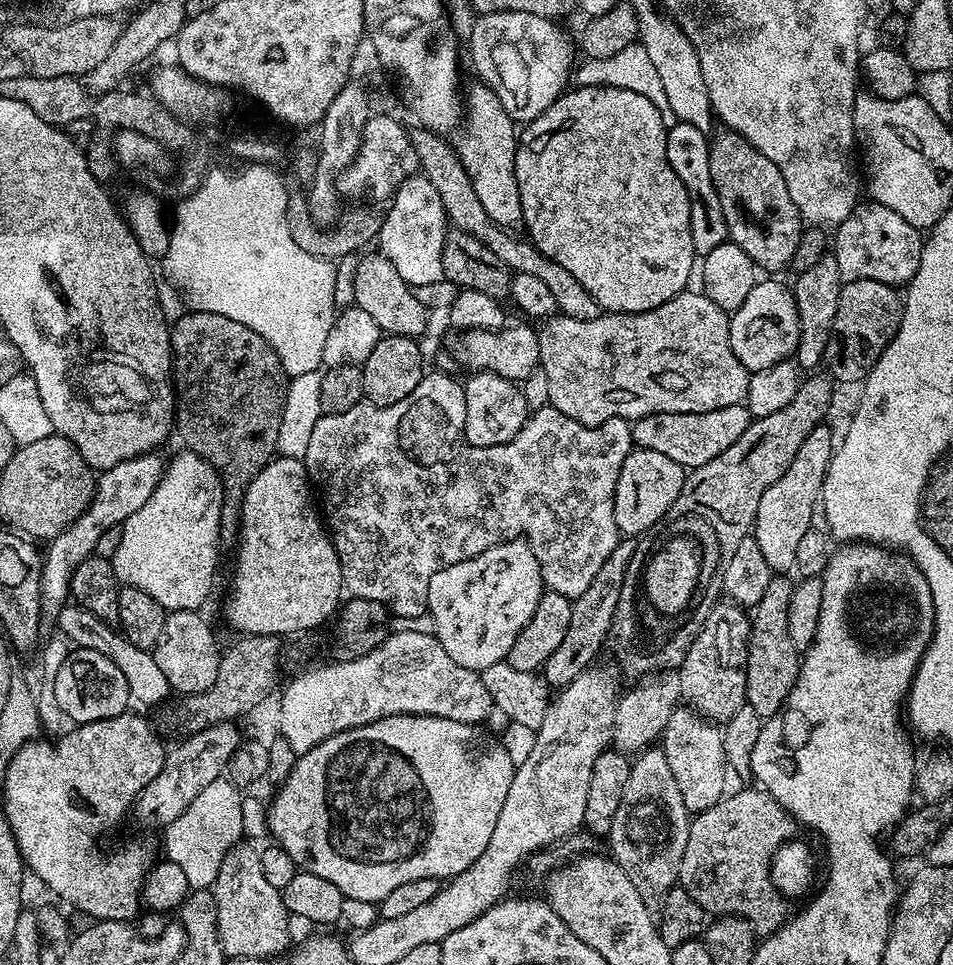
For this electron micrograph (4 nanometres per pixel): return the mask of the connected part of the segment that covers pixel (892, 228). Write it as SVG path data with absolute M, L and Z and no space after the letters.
M861 202L852 211L850 218L834 228L834 255L841 281L873 280L893 286L906 286L914 274L918 274L924 241L921 229L910 226L910 222L894 214L890 206Z

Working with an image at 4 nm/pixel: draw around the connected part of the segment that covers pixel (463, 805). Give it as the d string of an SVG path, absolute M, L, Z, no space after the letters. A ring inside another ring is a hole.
M391 716L390 718L381 718L378 722L370 722L366 726L358 726L334 734L330 738L326 738L326 742L314 746L314 750L299 753L296 765L290 770L289 776L275 789L277 792L276 797L272 800L272 813L268 816L268 828L272 831L271 839L284 848L286 854L290 854L290 858L294 858L297 869L318 874L318 878L326 878L326 882L334 882L334 886L338 886L338 890L342 890L344 897L349 900L379 905L380 900L386 898L386 894L392 893L397 886L402 886L405 882L414 882L414 878L434 878L444 882L453 876L462 874L462 870L466 870L471 864L478 862L482 850L486 850L486 846L490 843L490 834L494 834L494 822L498 822L498 810L502 810L502 802L506 802L506 793L510 791L513 771L514 767L510 762L506 749L504 749L501 737L489 732L487 727L479 724L467 724L466 722L454 722L450 718L438 718L437 716Z

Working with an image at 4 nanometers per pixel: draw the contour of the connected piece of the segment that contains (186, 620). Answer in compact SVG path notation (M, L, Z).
M187 608L169 611L164 617L162 638L158 638L154 655L166 682L173 693L191 694L212 687L218 677L222 648L216 645L212 628L200 617L199 611Z

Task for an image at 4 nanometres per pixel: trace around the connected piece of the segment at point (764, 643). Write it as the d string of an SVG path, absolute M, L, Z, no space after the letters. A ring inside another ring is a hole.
M773 575L770 586L762 593L762 599L751 609L752 629L748 640L748 661L746 662L746 703L761 718L778 714L786 702L790 690L800 673L801 649L790 638L790 598L794 587L791 575Z

